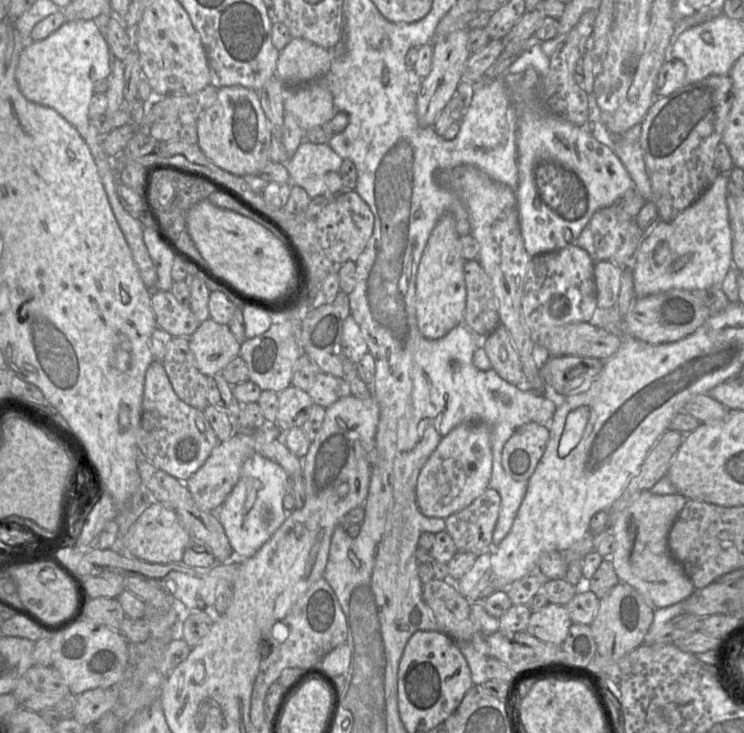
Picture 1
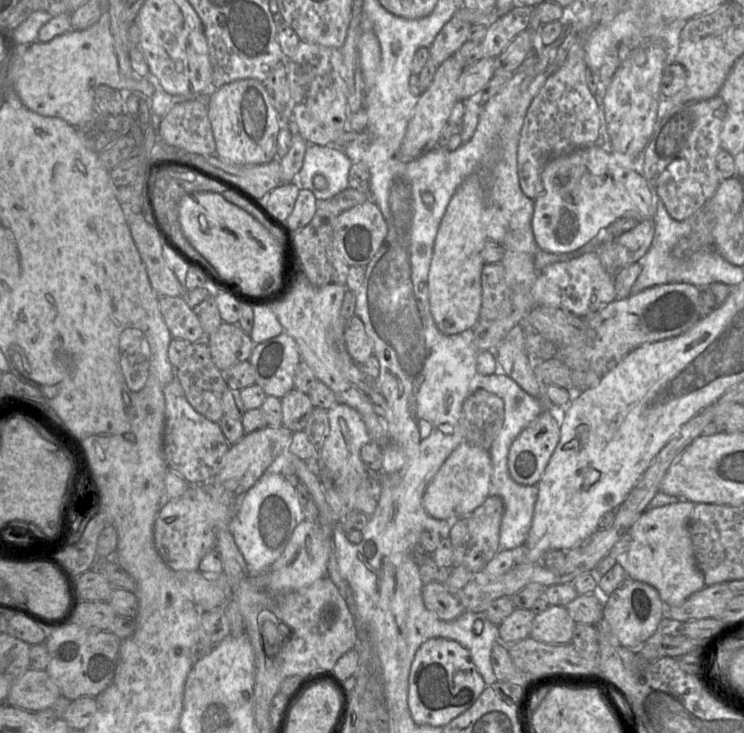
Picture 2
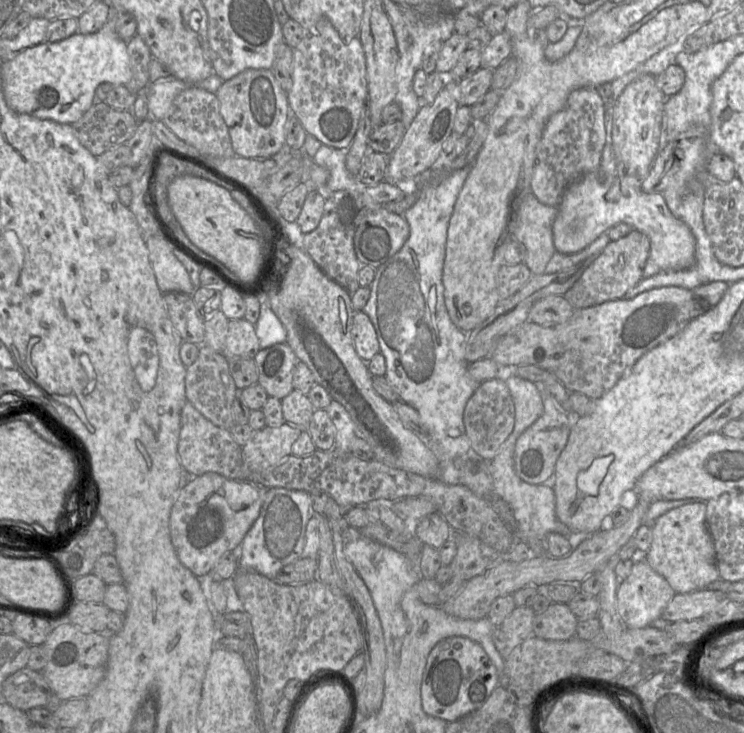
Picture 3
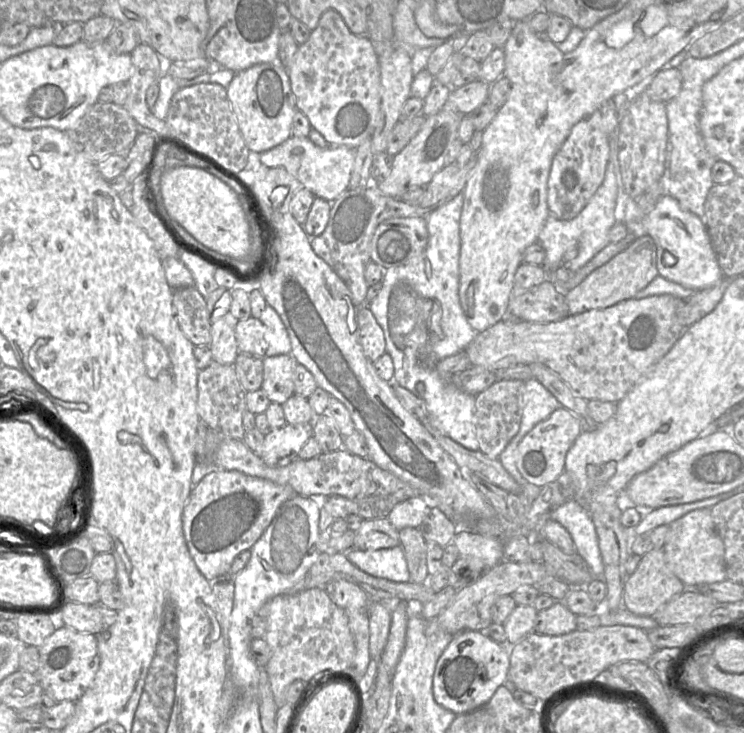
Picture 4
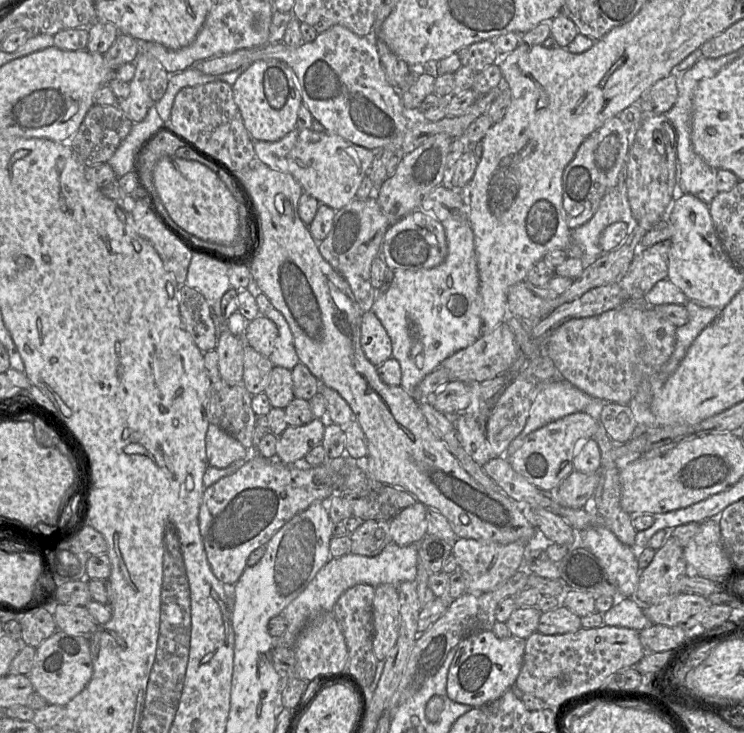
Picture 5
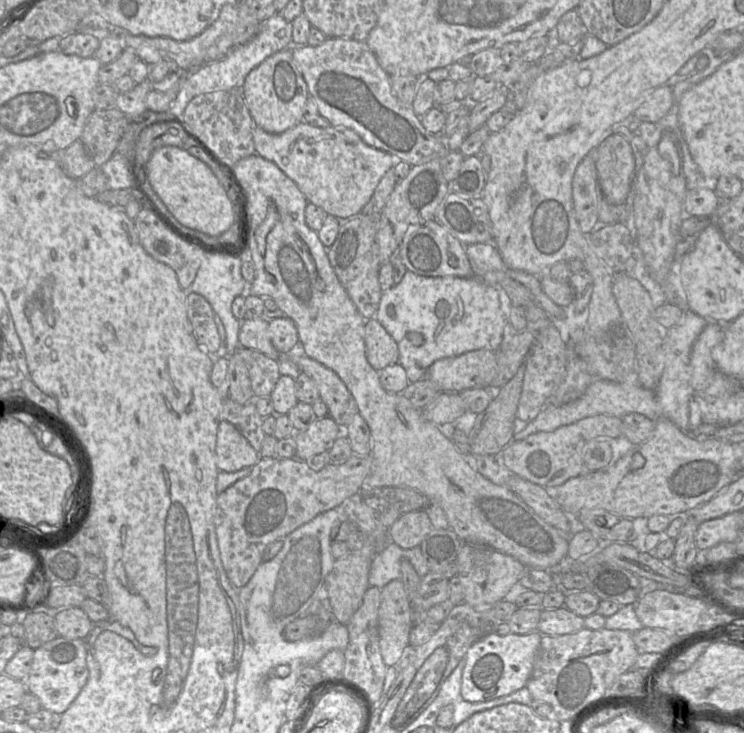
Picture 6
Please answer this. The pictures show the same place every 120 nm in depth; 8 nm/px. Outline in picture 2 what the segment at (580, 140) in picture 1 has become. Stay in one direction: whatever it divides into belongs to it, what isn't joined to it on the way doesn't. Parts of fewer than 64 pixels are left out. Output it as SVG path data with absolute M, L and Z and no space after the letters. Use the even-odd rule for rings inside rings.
M594 144L588 147L580 148L572 152L560 155L558 157L552 158L550 161L547 162L547 164L542 170L541 181L543 185L543 190L534 199L534 212L531 223L532 223L533 235L539 250L547 251L550 253L572 252L583 247L584 245L588 244L591 241L595 241L596 239L594 238L601 230L607 230L607 228L614 221L616 221L618 218L622 216L636 217L636 219L639 220L642 219L653 220L653 217L656 212L656 197L654 196L651 187L647 183L642 173L639 170L631 170L625 166L620 165L616 161L613 152L610 149L607 149L600 144Z

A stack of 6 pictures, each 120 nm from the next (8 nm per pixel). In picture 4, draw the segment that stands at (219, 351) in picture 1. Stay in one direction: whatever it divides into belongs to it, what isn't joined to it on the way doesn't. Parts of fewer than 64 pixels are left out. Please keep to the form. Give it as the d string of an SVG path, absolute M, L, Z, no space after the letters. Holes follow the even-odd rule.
M249 317L238 320L234 326L235 338L240 353L266 357L265 326L260 319Z

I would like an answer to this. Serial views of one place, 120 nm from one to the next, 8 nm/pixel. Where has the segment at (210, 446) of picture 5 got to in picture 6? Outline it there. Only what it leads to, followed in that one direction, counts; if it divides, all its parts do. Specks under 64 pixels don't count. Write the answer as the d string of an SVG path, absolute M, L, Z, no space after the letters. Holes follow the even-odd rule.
M227 421L219 422L215 455L217 468L224 472L253 467L261 458L241 432Z

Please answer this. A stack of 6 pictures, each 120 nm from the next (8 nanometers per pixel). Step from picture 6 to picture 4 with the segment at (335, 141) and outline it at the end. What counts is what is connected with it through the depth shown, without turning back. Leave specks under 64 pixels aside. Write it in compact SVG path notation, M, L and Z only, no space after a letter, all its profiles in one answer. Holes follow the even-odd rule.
M291 135L283 143L257 155L255 163L268 168L286 169L301 183L302 187L311 191L315 197L333 202L349 188L355 154L355 148L332 145L321 148L308 137Z

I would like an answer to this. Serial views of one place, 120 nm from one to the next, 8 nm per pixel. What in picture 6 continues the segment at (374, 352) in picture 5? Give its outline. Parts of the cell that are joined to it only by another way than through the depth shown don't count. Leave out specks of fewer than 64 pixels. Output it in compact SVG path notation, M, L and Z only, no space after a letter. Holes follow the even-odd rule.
M375 318L365 321L364 340L366 358L376 371L398 363L397 343Z

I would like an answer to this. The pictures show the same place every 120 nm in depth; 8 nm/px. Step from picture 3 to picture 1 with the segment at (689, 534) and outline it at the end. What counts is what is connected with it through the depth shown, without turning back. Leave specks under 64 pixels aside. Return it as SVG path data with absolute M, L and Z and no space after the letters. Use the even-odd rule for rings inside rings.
M650 490L644 491L620 513L612 526L614 541L611 562L620 582L637 590L655 609L683 602L695 590L668 548L669 531L687 501L679 493L658 495Z

